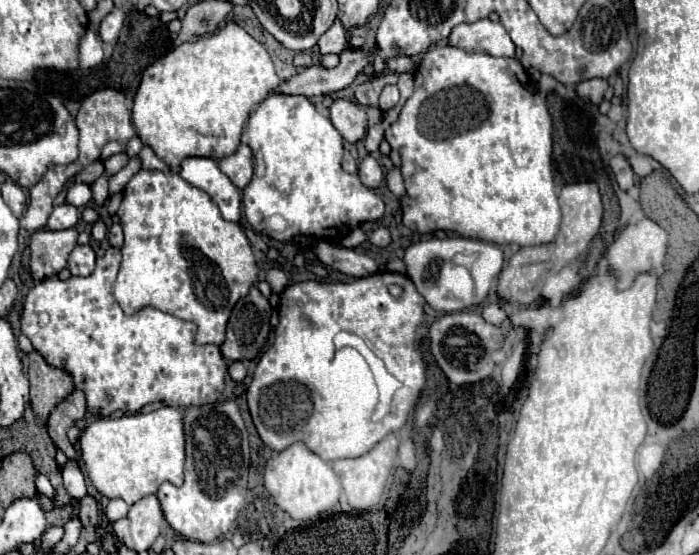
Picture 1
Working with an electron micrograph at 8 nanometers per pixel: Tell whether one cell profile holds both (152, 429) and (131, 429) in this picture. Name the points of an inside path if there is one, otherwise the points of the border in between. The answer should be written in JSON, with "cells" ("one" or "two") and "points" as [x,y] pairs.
{"cells":"one","points":[[141,439]]}

